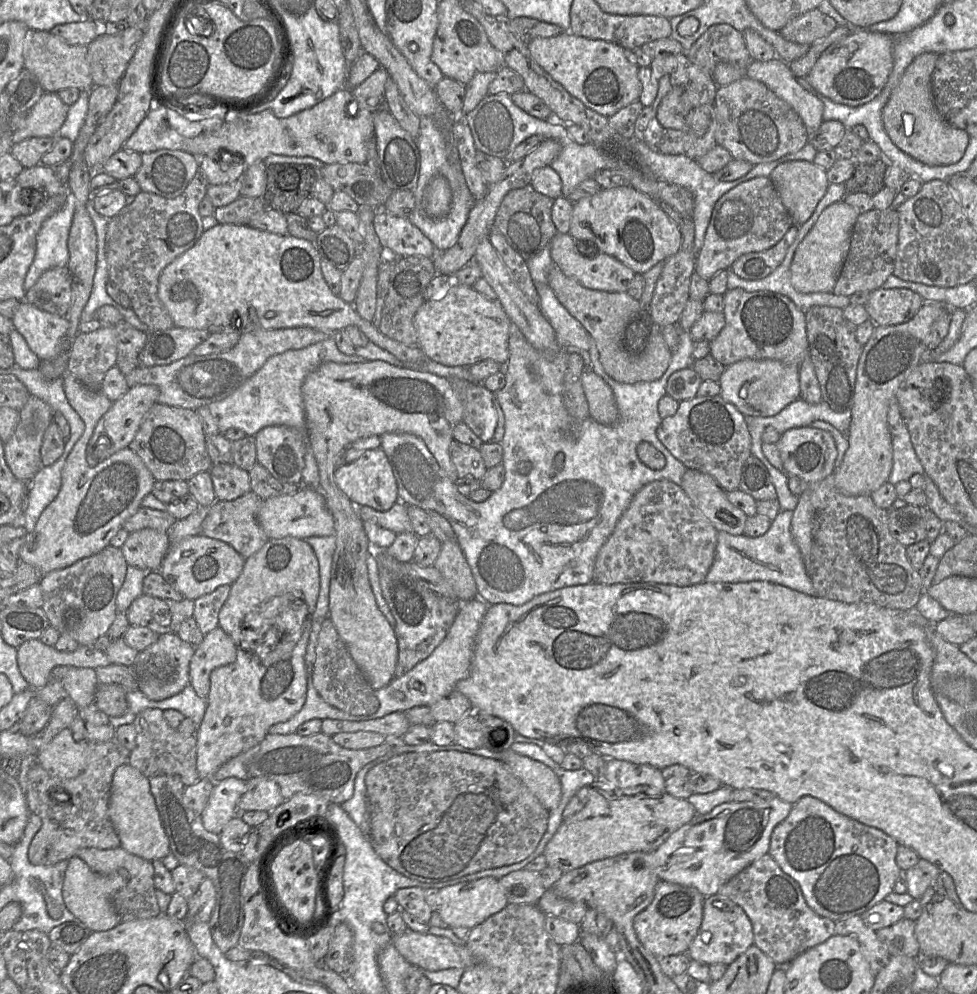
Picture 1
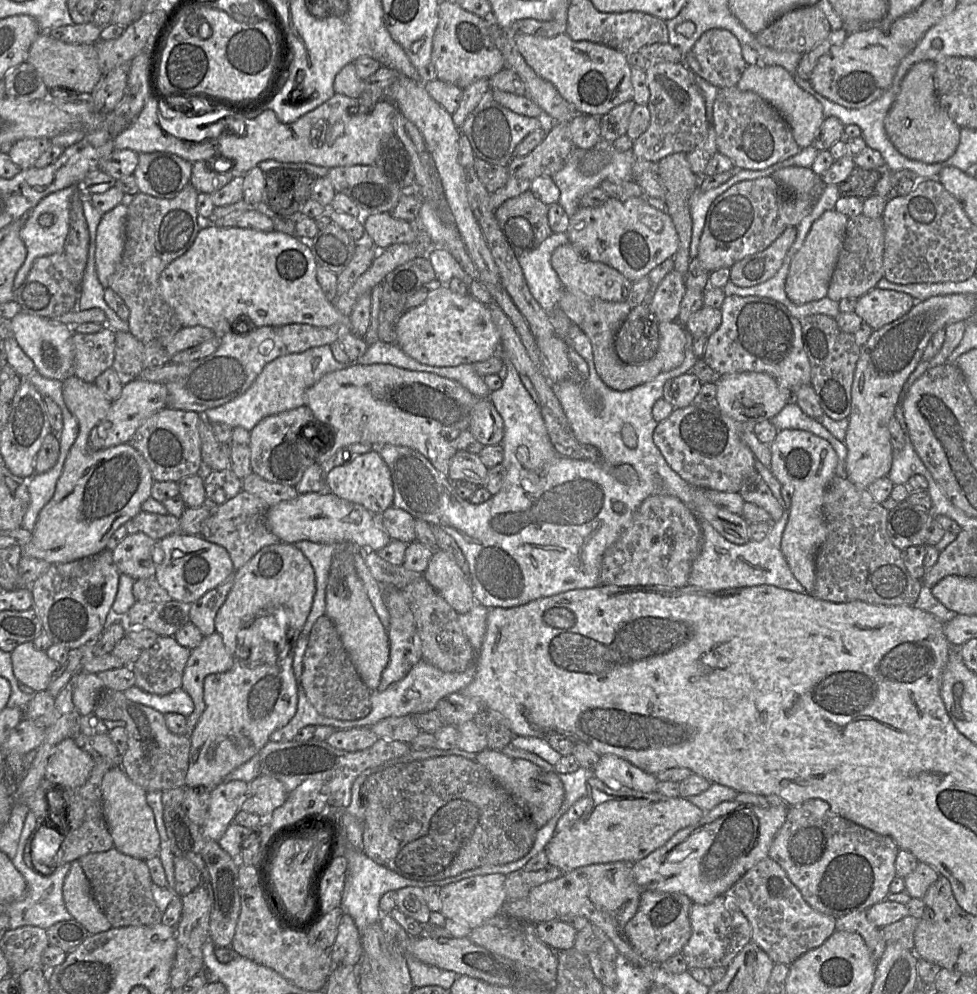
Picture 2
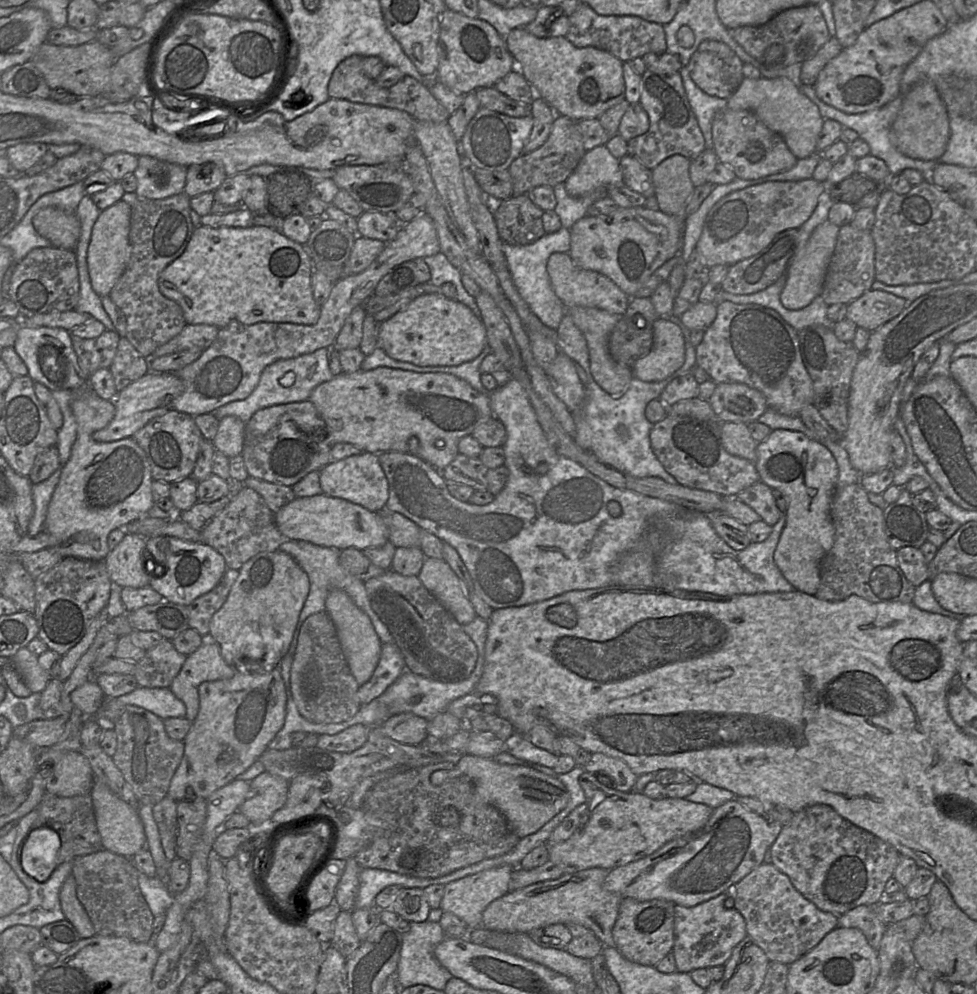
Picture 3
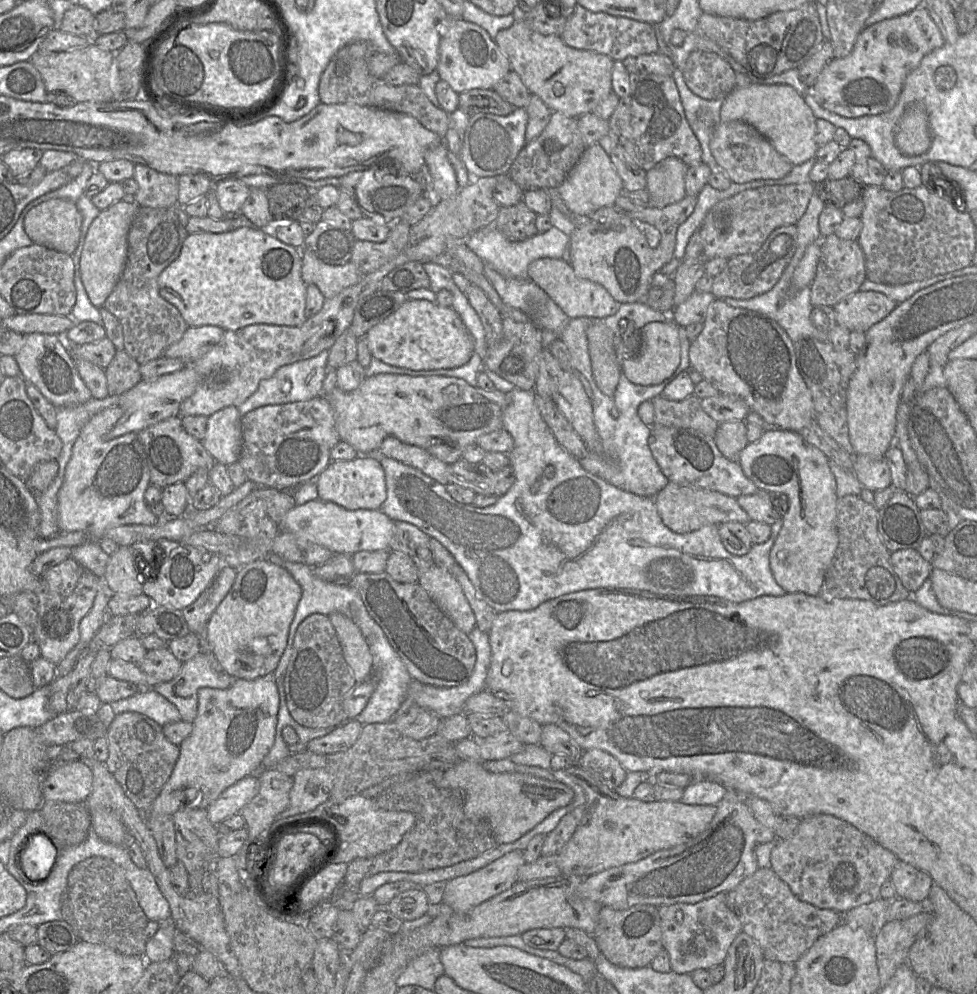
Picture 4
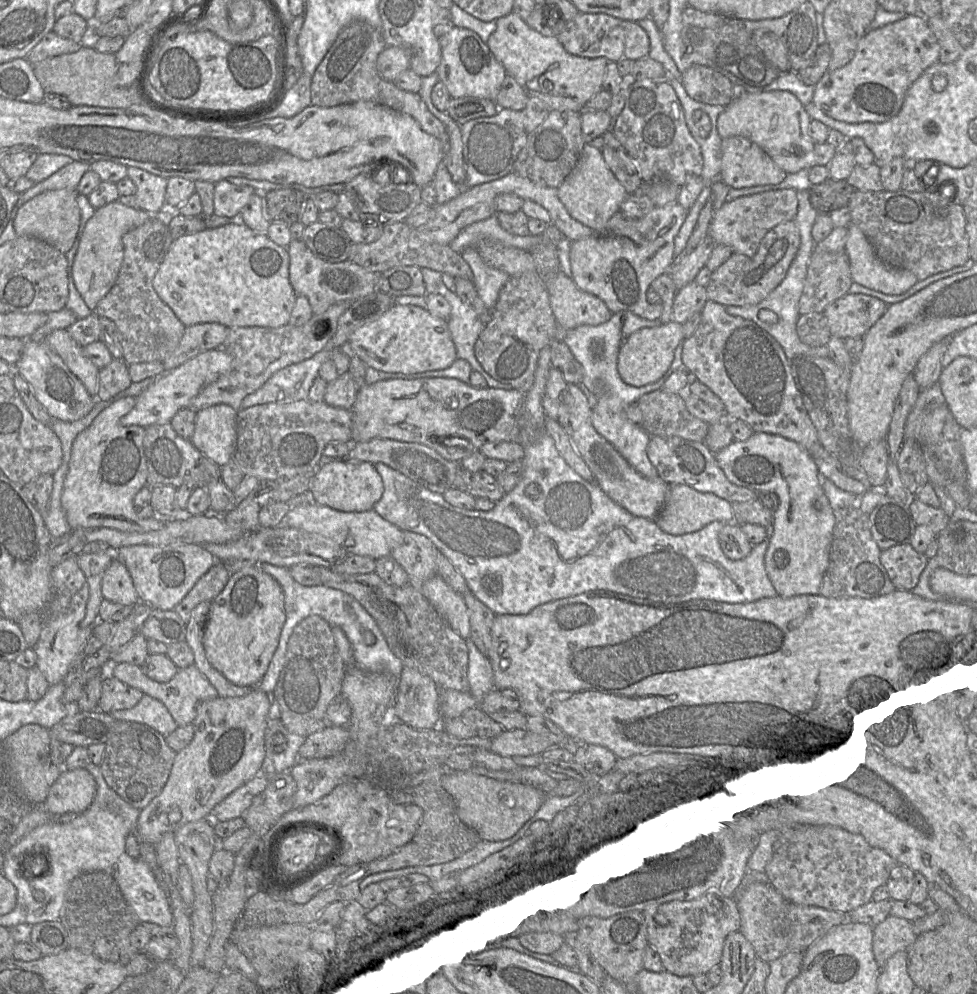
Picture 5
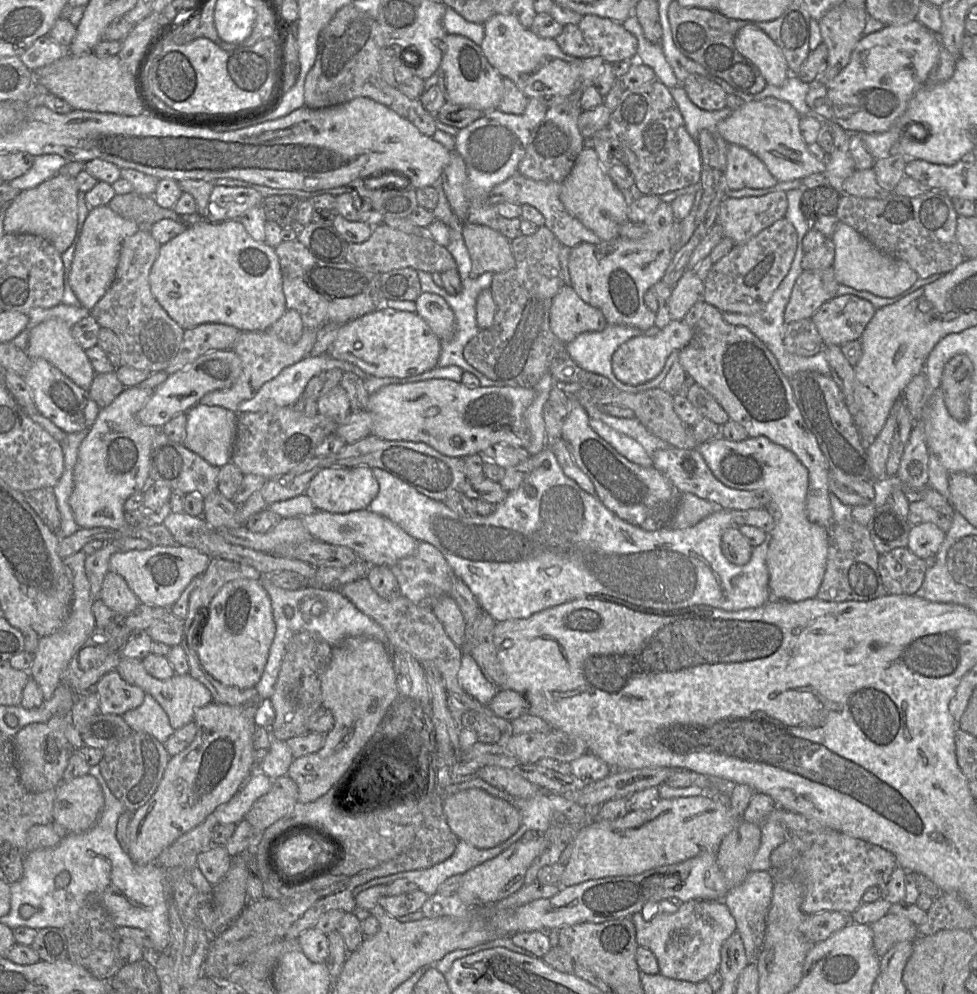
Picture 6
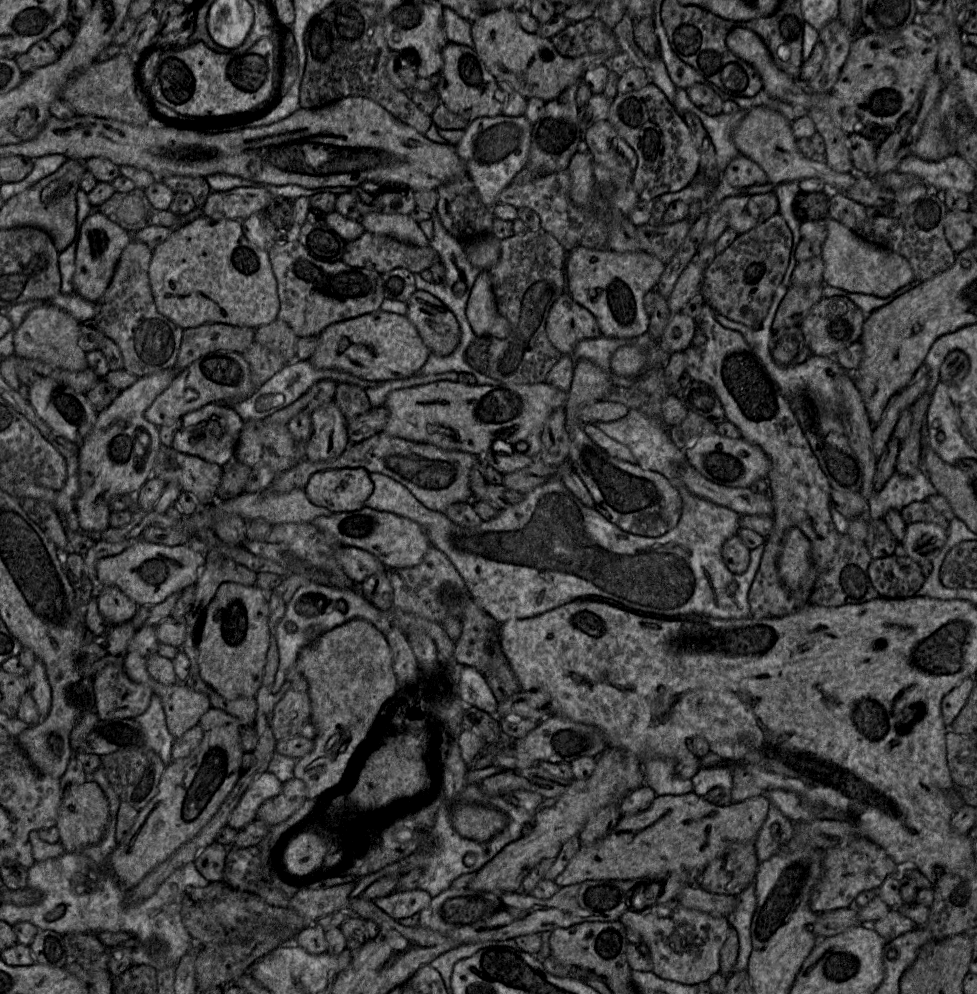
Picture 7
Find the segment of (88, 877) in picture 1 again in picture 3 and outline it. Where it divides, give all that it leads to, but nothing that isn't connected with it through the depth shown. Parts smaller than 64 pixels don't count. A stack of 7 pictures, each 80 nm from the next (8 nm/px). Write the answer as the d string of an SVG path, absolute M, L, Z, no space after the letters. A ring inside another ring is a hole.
M72 873L65 880L60 892L61 908L68 920L77 930L82 939L96 935L94 926L77 897L76 881Z

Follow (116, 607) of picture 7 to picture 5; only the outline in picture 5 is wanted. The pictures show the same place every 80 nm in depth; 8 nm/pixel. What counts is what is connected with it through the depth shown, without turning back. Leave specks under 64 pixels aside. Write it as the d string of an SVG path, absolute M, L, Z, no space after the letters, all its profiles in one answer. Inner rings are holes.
M113 558L104 572L101 585L105 600L122 604L135 605L139 601L132 578L126 566Z

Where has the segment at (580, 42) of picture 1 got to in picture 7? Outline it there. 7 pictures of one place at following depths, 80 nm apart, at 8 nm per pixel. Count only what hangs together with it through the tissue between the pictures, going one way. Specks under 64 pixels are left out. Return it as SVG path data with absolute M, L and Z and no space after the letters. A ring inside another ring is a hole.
M501 9L478 18L471 23L473 48L487 70L500 82L507 82L526 99L539 98L548 102L566 88L581 81L583 75L601 65L608 65L614 56L595 53L577 58L561 56L550 39L537 33L527 33L519 25L511 9Z

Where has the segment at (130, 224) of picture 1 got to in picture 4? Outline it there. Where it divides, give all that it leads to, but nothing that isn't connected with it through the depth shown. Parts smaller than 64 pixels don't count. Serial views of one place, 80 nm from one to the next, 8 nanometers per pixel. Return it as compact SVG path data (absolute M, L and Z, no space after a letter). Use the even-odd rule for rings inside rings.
M181 206L166 209L139 207L128 233L128 255L125 268L103 305L103 308L115 316L122 326L125 352L140 365L162 357L166 349L179 341L188 328L179 311L160 296L158 277L180 255L183 243L189 235L186 230L189 217Z

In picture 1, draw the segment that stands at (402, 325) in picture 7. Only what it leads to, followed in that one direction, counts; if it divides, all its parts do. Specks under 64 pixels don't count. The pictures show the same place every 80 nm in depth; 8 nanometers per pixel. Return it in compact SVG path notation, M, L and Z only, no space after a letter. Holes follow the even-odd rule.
M454 284L441 299L430 299L414 316L417 346L425 358L444 366L470 367L483 360L493 360L500 365L509 357L509 334L511 321L498 301L486 299L472 286Z

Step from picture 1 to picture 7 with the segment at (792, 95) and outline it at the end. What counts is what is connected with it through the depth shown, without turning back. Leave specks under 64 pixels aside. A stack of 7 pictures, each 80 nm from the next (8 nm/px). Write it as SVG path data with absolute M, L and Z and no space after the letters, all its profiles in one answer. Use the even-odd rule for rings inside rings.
M756 106L747 110L747 114L733 133L734 143L741 154L750 158L766 172L769 183L780 185L798 182L805 178L821 179L832 193L845 193L856 182L857 174L838 173L825 161L816 161L805 157L797 146L792 131L792 122L781 112L766 106Z

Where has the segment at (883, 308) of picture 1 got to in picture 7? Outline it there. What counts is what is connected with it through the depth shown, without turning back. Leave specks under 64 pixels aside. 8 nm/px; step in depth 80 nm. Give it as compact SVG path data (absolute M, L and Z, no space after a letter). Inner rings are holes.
M847 297L822 298L811 308L799 326L812 355L835 358L840 350L860 340L866 317Z

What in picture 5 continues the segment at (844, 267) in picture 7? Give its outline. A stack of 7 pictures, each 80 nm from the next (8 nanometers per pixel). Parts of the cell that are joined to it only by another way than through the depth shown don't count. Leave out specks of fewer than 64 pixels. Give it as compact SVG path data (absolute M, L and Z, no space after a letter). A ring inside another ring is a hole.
M849 224L844 247L855 283L888 295L900 295L918 282L909 270L892 267L881 261L867 237L854 224Z

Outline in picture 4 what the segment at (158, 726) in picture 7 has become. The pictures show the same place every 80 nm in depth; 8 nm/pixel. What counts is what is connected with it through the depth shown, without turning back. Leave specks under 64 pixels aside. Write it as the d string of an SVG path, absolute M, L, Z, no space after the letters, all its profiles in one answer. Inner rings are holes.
M140 689L135 695L110 704L102 704L96 711L107 728L115 715L136 712L147 716L161 727L181 720L178 709L153 689Z

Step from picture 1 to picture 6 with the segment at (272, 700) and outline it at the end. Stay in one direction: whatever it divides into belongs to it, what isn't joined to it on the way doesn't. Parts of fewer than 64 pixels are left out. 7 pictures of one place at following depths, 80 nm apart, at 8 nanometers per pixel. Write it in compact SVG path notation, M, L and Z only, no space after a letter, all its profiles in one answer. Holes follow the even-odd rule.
M212 702L196 710L194 740L185 750L170 758L156 792L132 814L127 854L134 863L146 865L155 862L166 848L204 822L217 807L228 802L242 788L254 768L253 734L258 708L259 703L229 706Z

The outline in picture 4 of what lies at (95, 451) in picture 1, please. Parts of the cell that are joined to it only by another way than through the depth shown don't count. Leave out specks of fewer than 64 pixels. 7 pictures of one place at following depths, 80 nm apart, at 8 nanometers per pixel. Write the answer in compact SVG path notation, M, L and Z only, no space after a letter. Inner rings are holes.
M191 365L152 380L140 381L136 386L121 394L118 406L123 410L123 415L106 435L106 440L112 440L128 433L139 433L158 422L179 416L182 402L194 393L198 383L199 376Z

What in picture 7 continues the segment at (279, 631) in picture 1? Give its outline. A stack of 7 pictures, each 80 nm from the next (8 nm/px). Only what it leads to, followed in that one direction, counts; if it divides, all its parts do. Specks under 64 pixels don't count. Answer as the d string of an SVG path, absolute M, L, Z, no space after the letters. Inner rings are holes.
M222 583L201 618L196 637L197 661L202 680L222 697L255 697L262 683L269 649L267 593L256 585Z

